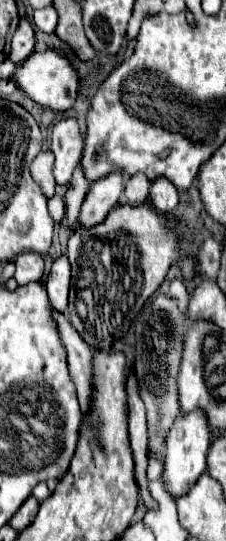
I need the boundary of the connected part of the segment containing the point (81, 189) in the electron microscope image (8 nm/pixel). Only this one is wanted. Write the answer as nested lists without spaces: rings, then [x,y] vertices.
[[[80,166],[76,168],[72,180],[70,180],[70,188],[64,194],[66,200],[66,222],[68,222],[68,232],[72,232],[72,228],[76,228],[78,224],[78,216],[80,216],[80,204],[84,202],[84,196],[88,192],[88,182],[80,170]]]

